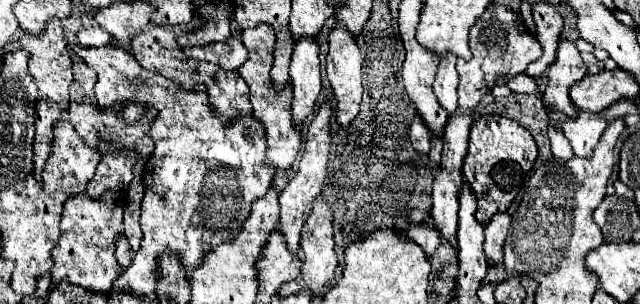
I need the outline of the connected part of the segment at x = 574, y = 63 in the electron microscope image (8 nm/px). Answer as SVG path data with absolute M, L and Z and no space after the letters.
M561 39L557 47L557 59L549 69L549 83L543 93L543 105L549 111L557 111L565 117L579 117L581 111L571 103L569 89L587 75L587 67L571 41Z

